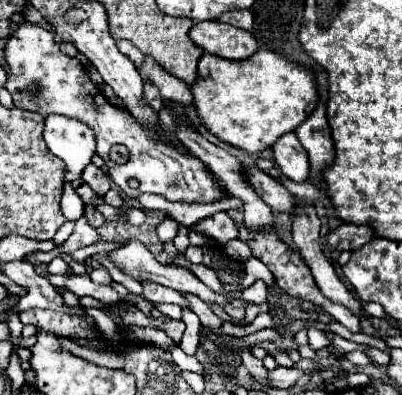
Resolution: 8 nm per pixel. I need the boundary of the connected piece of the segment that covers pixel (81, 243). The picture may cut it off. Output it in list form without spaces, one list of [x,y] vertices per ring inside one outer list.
[[[84,213],[82,217],[76,221],[74,233],[72,233],[62,245],[56,245],[50,253],[52,253],[54,257],[58,257],[58,255],[62,255],[62,253],[72,253],[72,251],[76,251],[76,249],[88,247],[88,245],[98,243],[98,241],[100,241],[100,233],[98,233],[94,227],[90,227],[90,223],[88,223],[88,219],[86,219]]]

